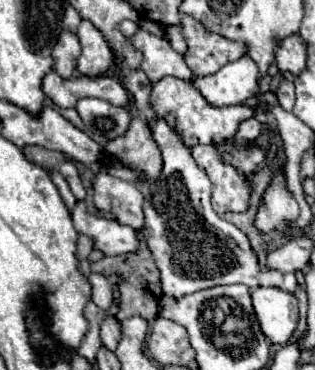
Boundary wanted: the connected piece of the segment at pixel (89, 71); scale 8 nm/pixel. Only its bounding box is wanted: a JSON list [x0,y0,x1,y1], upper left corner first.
[76,21,112,77]

